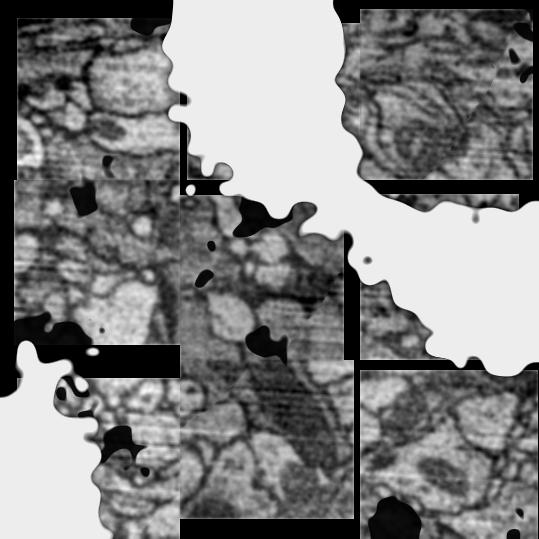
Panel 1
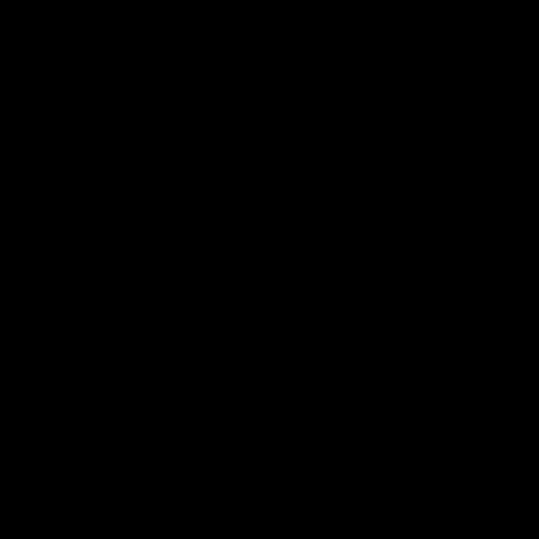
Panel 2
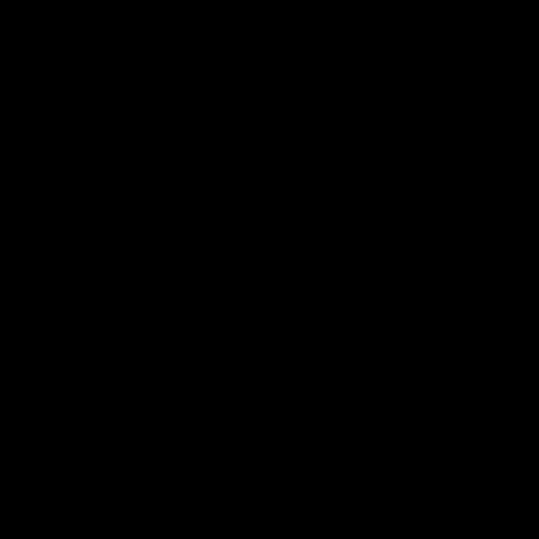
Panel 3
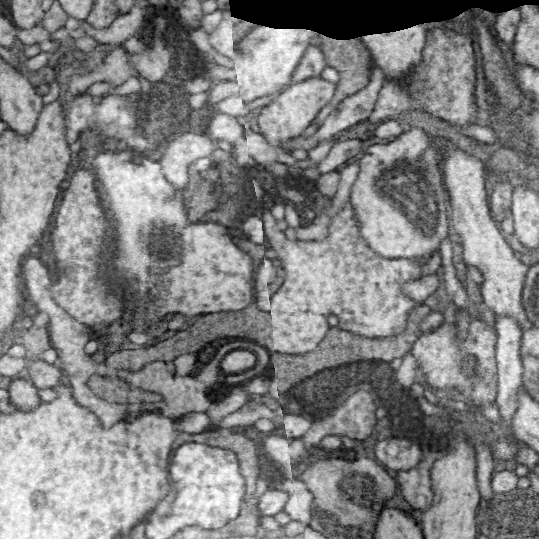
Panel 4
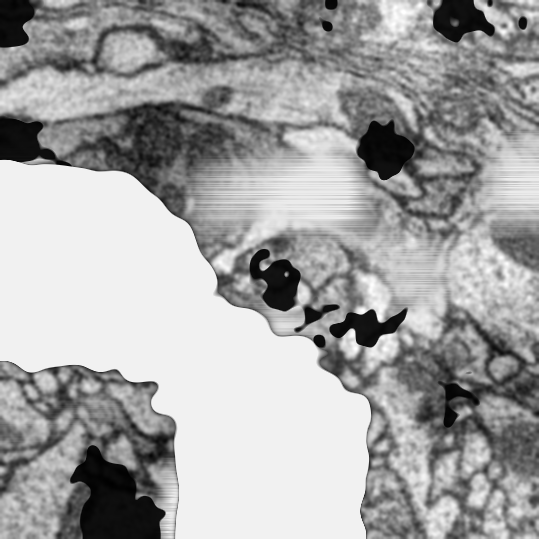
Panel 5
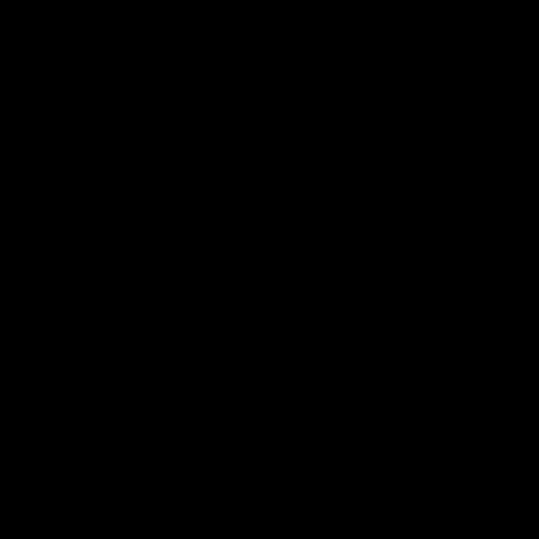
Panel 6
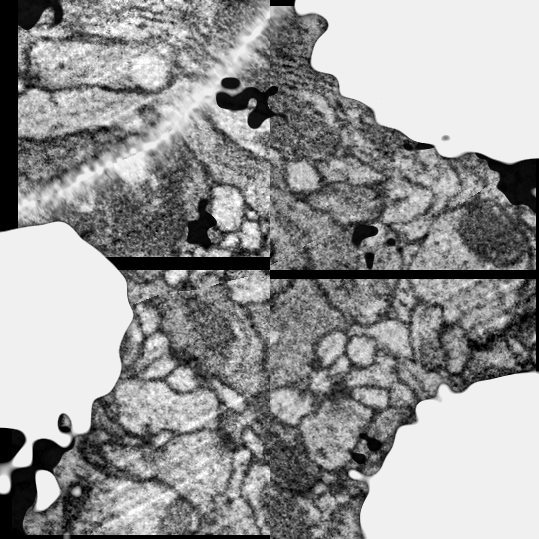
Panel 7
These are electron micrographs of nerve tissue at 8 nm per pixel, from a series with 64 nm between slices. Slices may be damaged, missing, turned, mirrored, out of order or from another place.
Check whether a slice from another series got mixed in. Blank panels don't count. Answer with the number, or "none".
4

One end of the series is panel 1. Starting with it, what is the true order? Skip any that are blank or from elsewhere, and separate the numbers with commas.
1, 7, 5

